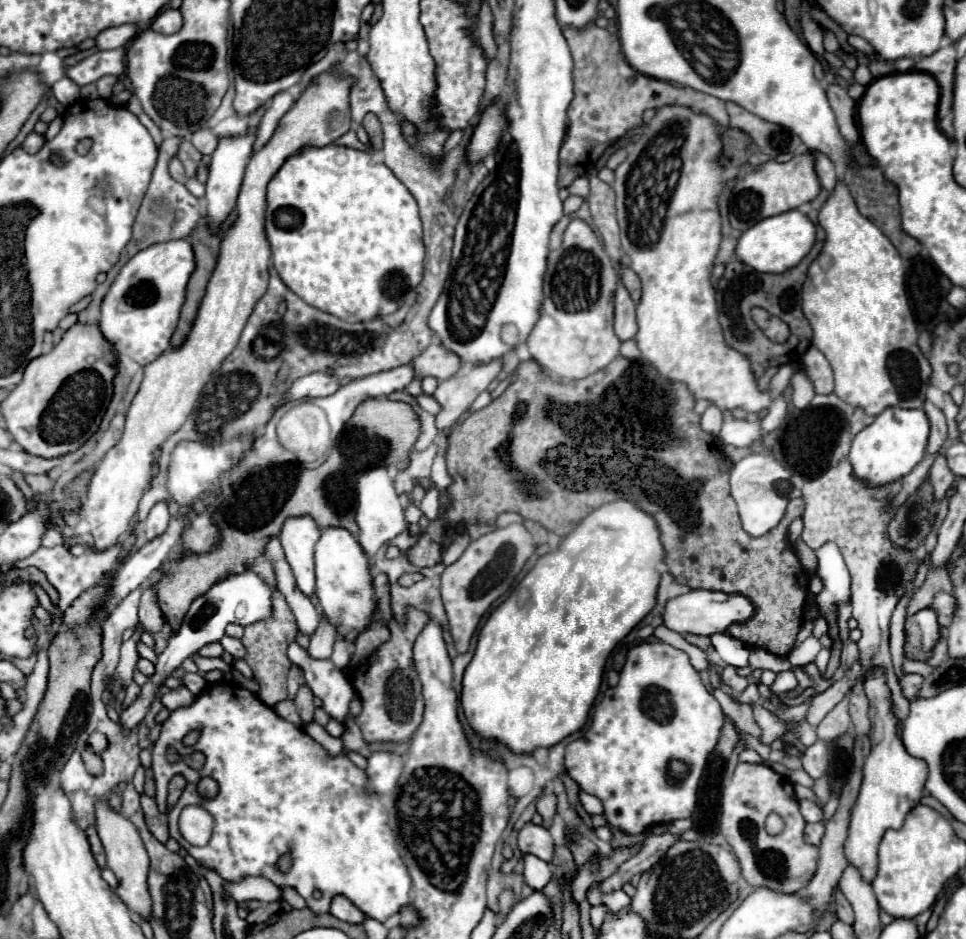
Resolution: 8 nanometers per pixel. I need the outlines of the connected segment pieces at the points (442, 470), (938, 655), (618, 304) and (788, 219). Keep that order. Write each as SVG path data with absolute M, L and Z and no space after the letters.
M437 456L435 458L435 464L433 464L433 484L435 488L439 490L447 490L449 484L451 484L451 476L447 472L447 464L445 464L445 458L443 456Z
M941 630L941 640L937 642L937 646L933 650L933 656L929 658L929 664L937 666L945 658L945 654L947 654L947 640L945 640L945 630Z
M621 282L617 284L615 292L615 334L619 336L619 340L631 340L637 334L635 302Z
M789 210L777 216L769 216L761 222L757 222L753 228L741 234L737 244L737 258L757 272L769 272L769 274L781 274L789 268L795 268L811 250L815 244L817 230L815 224L799 210Z

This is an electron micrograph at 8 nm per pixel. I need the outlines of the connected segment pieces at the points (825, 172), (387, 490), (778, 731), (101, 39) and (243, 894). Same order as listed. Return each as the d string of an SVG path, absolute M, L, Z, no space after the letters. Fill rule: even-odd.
M815 152L815 170L817 170L817 174L819 174L821 186L831 192L831 190L835 188L837 180L839 180L839 178L835 178L835 166L833 166L833 162L831 162L825 154Z
M373 468L365 474L361 474L355 490L357 490L357 524L359 524L359 530L361 530L359 542L361 542L363 550L367 552L367 556L373 564L373 556L381 548L381 544L385 544L387 540L405 532L409 524L405 520L399 496L395 494L393 478L391 478L387 468Z
M755 704L753 716L761 728L761 742L763 744L771 744L779 736L785 734L785 724L781 724L781 720L777 720L777 716L773 716L773 712L769 712L767 708L761 708L759 704Z
M121 24L115 28L107 28L97 36L97 46L99 48L121 48L127 46L135 36L139 28L135 24Z
M245 876L239 882L223 880L223 888L239 906L249 900L275 902L281 898L281 888L277 888L271 880L265 880L263 876Z

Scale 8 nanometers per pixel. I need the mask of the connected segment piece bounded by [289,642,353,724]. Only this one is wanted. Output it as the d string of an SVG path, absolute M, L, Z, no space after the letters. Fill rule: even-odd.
M295 642L289 646L289 660L305 670L305 682L311 692L323 702L323 710L345 724L349 716L349 702L353 700L353 686L331 660L315 660Z

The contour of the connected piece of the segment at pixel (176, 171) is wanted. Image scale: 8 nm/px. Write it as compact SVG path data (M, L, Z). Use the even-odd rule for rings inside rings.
M173 156L173 158L171 158L171 162L169 162L169 174L171 174L177 182L185 182L185 180L187 180L187 178L185 178L183 164L177 160L177 156Z

